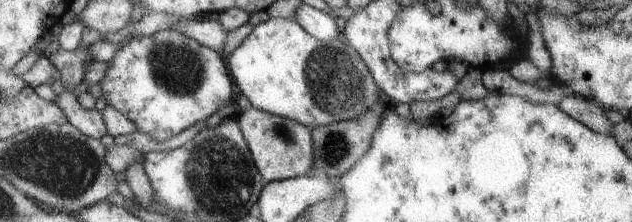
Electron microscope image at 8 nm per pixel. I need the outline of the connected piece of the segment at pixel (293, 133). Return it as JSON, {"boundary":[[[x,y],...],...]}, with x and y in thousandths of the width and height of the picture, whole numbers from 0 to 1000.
{"boundary":[[[399,482],[377,514],[373,554],[396,676],[402,752],[411,775],[416,829],[492,779],[497,743],[492,572]]]}

